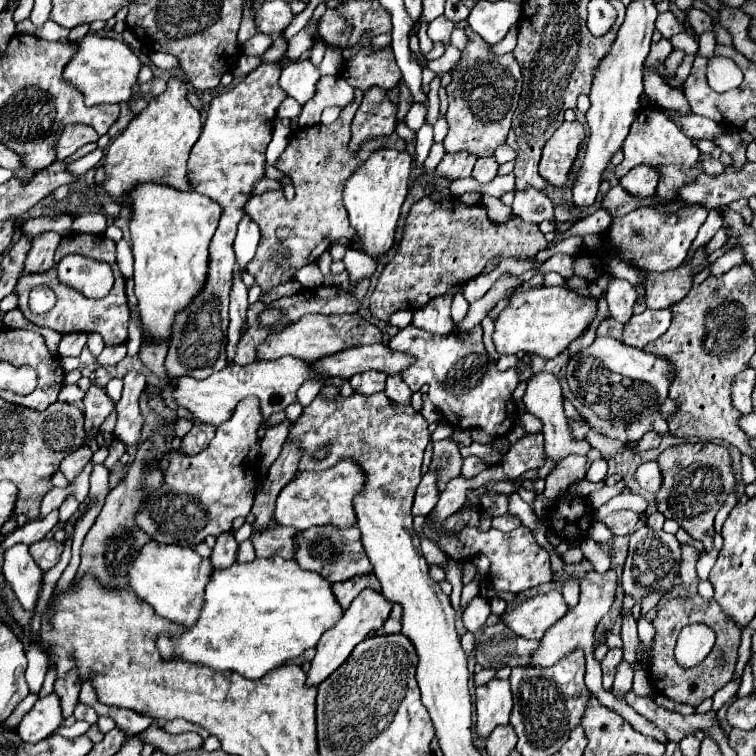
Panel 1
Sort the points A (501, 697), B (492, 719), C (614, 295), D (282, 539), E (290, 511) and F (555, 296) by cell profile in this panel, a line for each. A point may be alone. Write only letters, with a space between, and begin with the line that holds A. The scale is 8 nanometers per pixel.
A B
C
D
E
F

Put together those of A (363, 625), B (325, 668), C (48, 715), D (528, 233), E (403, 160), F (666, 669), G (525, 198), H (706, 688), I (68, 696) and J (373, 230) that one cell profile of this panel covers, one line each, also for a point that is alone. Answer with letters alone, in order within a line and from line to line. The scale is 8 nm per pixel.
A B
C
D
E J
F H
G
I

